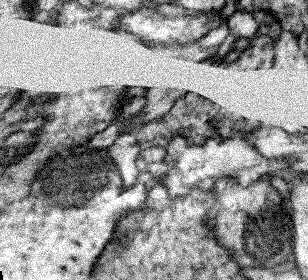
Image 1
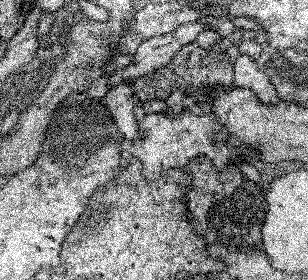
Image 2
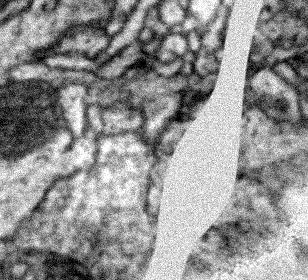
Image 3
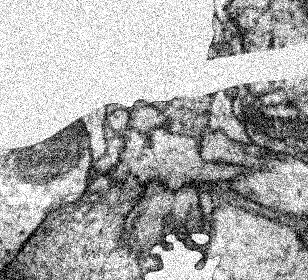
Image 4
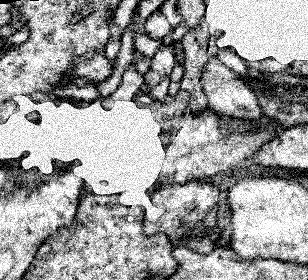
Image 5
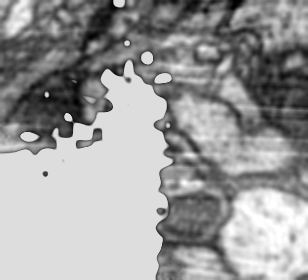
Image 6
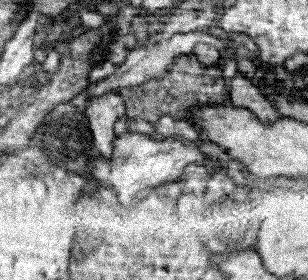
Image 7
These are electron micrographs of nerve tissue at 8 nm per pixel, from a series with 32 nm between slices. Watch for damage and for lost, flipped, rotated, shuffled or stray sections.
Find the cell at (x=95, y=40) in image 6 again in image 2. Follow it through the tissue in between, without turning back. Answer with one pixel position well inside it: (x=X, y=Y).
(x=122, y=61)

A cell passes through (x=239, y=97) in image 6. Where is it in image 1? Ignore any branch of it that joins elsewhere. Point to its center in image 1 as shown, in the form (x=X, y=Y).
(x=286, y=60)

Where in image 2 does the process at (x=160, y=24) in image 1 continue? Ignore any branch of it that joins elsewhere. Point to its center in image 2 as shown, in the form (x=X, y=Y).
(x=152, y=21)

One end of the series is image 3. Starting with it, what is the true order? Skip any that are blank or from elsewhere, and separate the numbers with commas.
3, 5, 4, 1, 2, 7, 6

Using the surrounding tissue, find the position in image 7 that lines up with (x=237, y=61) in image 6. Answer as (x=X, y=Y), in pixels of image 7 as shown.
(x=241, y=65)

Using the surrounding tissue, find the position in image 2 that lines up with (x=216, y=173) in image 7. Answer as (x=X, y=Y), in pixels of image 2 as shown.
(x=223, y=166)

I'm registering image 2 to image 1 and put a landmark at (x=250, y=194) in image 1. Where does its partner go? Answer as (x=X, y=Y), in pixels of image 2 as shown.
(x=222, y=183)

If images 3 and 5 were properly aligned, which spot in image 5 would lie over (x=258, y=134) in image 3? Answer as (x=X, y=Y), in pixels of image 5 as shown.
(x=212, y=136)

